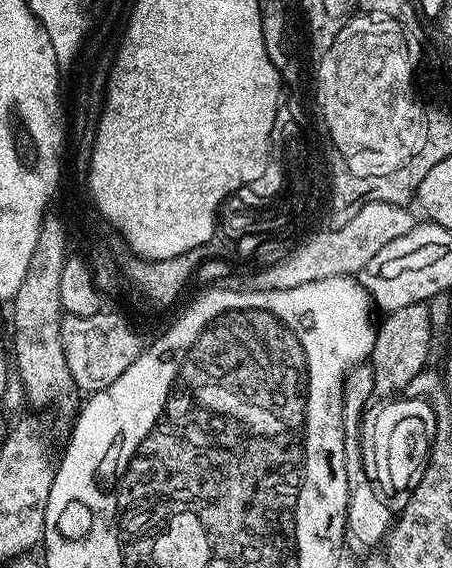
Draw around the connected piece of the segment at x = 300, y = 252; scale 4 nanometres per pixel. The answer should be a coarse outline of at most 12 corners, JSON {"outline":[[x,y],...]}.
{"outline":[[366,204],[259,278],[262,290],[360,275],[415,224],[409,206]]}

